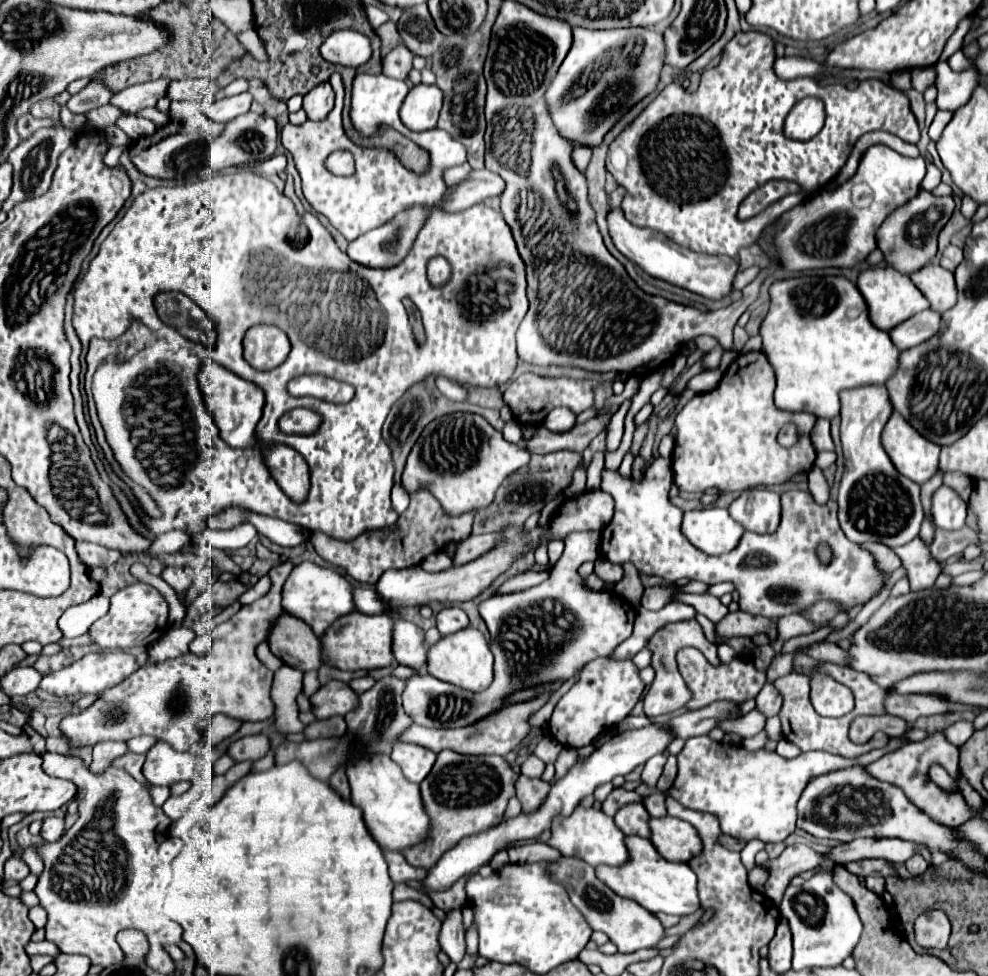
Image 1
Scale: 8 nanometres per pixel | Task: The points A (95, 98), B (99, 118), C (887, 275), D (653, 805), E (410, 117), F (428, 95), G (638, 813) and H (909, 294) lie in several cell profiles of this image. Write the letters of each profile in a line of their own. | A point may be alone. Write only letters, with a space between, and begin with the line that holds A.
A
B
C H
D
E F
G

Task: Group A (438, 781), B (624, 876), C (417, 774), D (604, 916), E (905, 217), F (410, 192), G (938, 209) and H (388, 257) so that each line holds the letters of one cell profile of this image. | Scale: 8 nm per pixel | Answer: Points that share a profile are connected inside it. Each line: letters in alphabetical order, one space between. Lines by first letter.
A
B
C
D
E G
F
H

